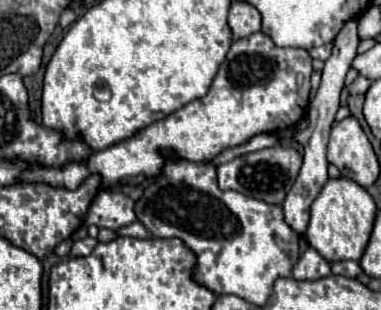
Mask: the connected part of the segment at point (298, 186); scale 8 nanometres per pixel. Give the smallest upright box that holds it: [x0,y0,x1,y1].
[283,18,359,234]

